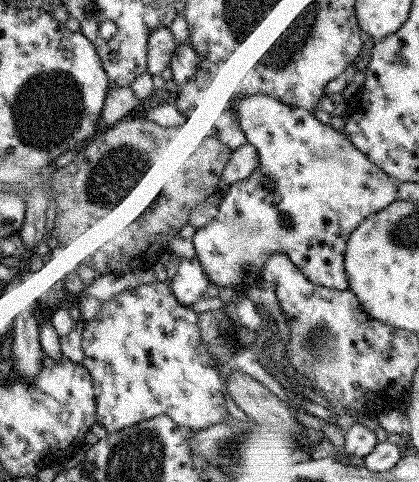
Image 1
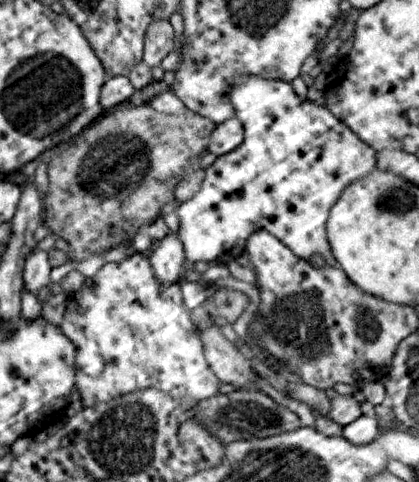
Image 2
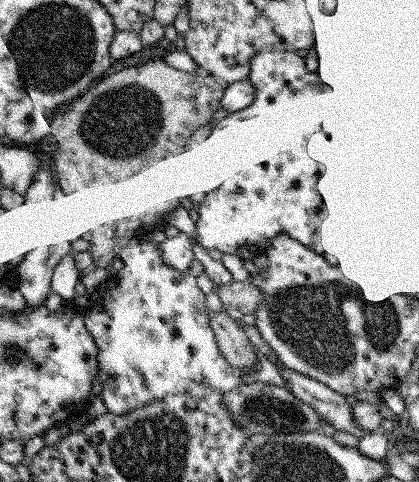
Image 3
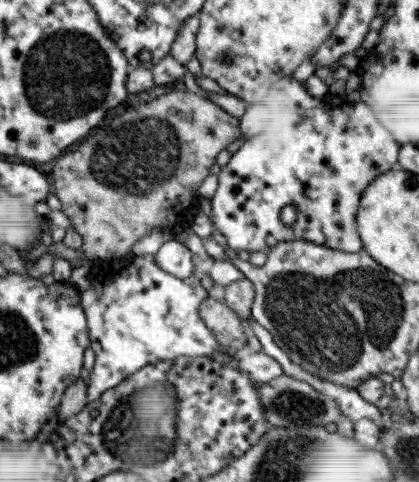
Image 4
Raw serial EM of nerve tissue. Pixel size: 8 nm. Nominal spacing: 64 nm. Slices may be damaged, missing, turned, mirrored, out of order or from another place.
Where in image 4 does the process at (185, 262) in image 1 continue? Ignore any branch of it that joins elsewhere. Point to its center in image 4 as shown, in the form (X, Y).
(173, 258)

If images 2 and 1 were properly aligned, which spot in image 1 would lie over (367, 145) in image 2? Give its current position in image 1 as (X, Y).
(393, 180)

